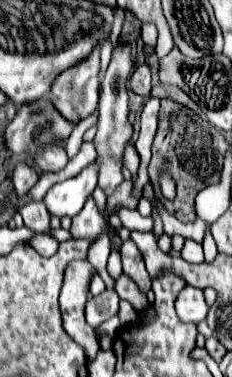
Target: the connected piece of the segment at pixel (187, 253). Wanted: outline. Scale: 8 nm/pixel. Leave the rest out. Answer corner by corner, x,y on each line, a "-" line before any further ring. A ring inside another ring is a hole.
186,239
184,246
181,250
181,257
194,264
199,264
204,262
204,253
202,244
196,243
190,239

